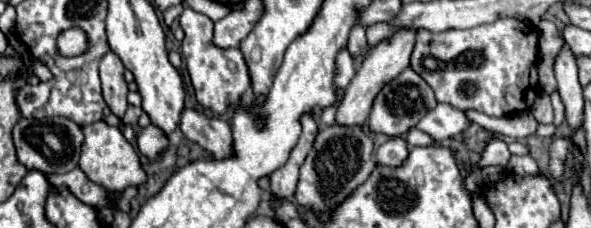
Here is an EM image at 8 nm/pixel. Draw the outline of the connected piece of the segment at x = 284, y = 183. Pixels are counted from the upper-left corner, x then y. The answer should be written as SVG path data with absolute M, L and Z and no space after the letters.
M302 116L302 136L300 136L298 144L294 146L288 162L270 176L270 192L272 192L274 200L292 200L294 198L294 190L298 184L298 170L314 144L316 132L318 132L316 120L312 116Z

